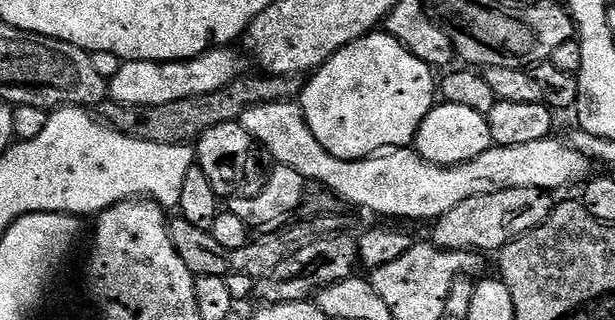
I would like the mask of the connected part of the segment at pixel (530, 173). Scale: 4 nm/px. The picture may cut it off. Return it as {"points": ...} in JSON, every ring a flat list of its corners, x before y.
{"points":[[267,102,260,106,256,106,255,108,249,108,249,110,243,114,240,123,244,130,248,130,248,134,254,136,255,141,257,141,261,147,263,144,263,146,270,151,270,156,274,159,273,163,275,165,283,164,284,166,288,166,292,170,299,172,307,182,315,180,324,185,325,188,331,188,339,198,346,201,347,205,354,207,355,204,358,208,367,208,368,211,375,212,378,216,399,216,402,220,427,220,427,222,433,222,441,218,444,214,448,214,448,210,460,206,460,202,468,202,468,198,476,198,477,196,483,196,484,194,492,194,493,192,499,192,500,190,512,190,513,188,541,188,543,190,555,190,554,188,566,188,569,184,579,183,578,185,581,185,583,182,589,181,592,176,592,171,590,172,590,163,592,163,591,157,587,155,587,153,579,152,577,148,571,146,569,143,566,143,567,145,561,144,560,141,554,140,555,138,547,138,540,142,528,142,524,146,504,146,503,148,491,146,484,154,480,154,476,158,472,158,463,164,433,164,424,159,417,150,410,146,379,152,375,155,366,157,365,160,341,160,332,154,328,154,328,150,324,150,324,146,320,146,320,142,316,142,316,134,312,134,312,130,308,130,308,122,304,118,302,109,297,103,273,104,273,102]]}

